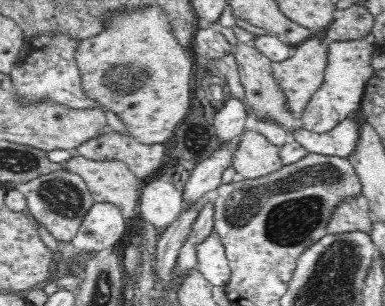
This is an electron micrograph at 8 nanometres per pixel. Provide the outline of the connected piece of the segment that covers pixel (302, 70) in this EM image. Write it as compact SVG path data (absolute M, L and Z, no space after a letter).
M312 37L299 43L295 48L295 55L283 62L272 62L273 78L285 96L285 105L294 114L301 114L308 106L309 100L324 82L327 67L326 41Z

